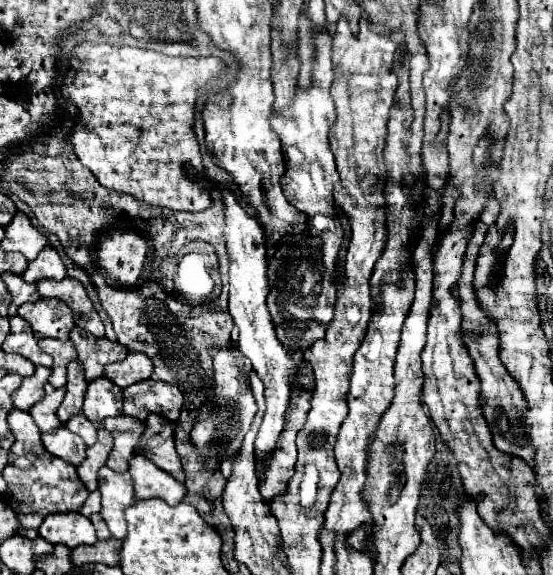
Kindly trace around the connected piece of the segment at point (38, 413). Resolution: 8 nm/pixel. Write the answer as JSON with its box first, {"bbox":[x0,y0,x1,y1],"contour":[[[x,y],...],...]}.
{"bbox":[29,385,65,433],"contour":[[[45,385],[45,397],[41,403],[35,403],[29,413],[35,421],[35,425],[39,427],[41,433],[45,431],[55,431],[57,427],[61,427],[63,423],[57,419],[57,407],[61,405],[61,399],[65,395],[65,389],[55,389],[53,385]]]}

